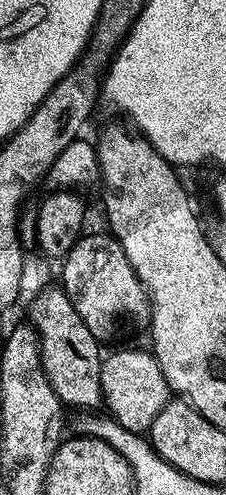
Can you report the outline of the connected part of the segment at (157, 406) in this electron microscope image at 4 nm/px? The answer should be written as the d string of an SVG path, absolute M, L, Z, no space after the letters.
M148 349L113 350L101 359L101 396L103 406L123 428L144 435L155 424L155 416L169 403L171 391L159 368L157 359Z

